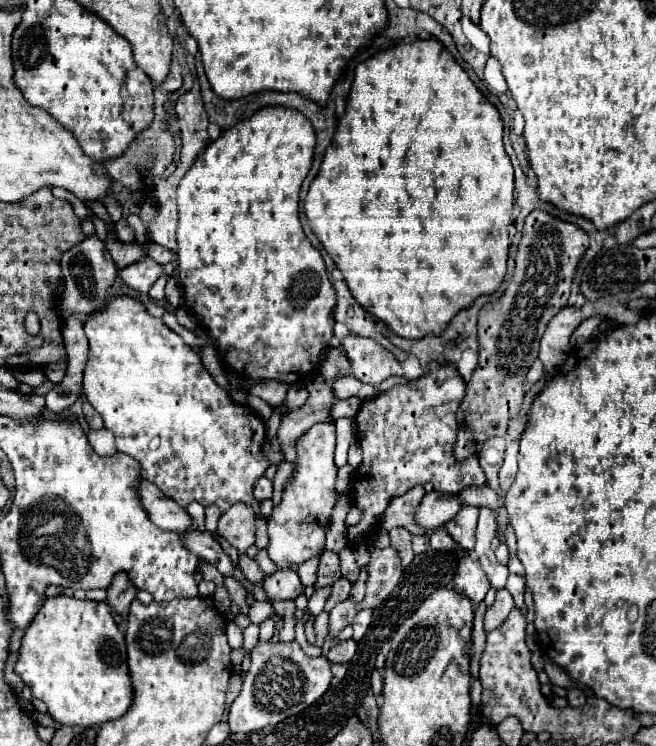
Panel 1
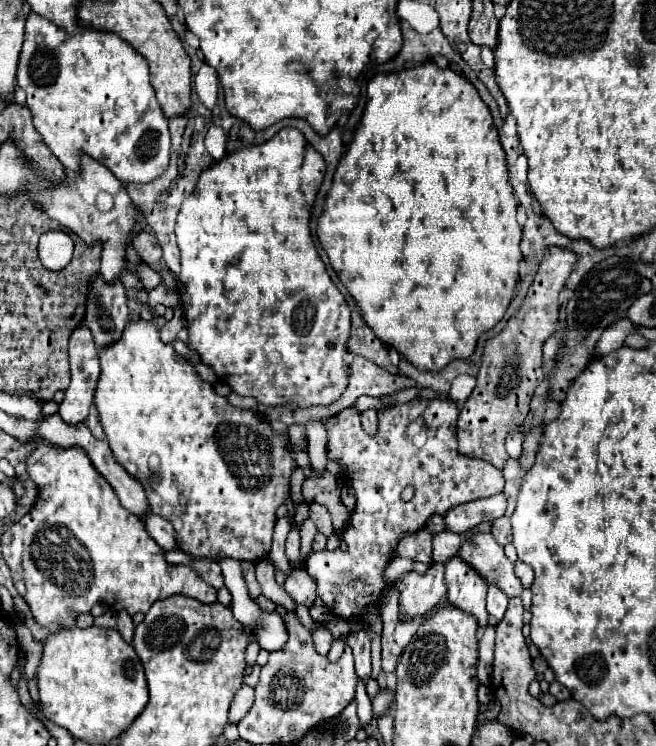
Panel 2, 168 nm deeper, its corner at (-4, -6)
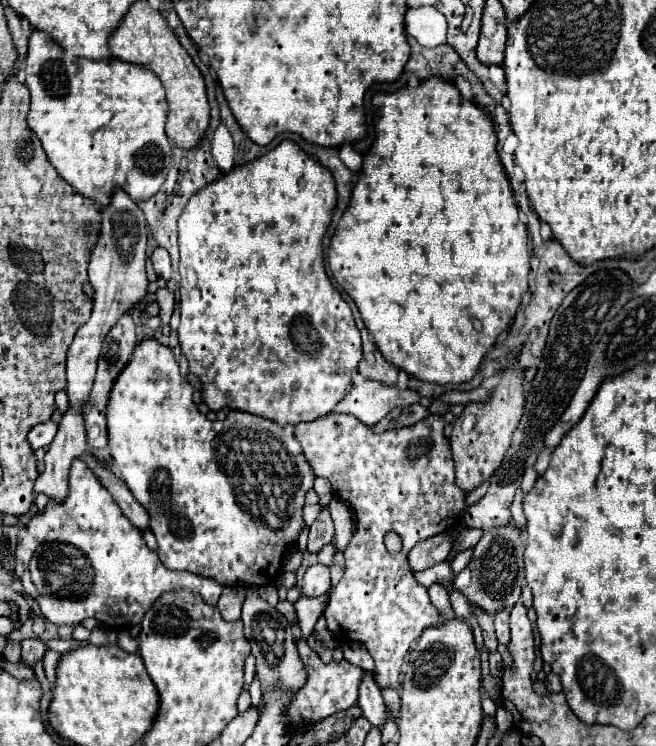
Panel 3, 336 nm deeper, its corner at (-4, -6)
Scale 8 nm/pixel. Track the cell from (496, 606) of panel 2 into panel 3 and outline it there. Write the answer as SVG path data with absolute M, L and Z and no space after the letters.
M499 610L495 612L495 630L497 630L497 640L501 644L509 642L509 610Z

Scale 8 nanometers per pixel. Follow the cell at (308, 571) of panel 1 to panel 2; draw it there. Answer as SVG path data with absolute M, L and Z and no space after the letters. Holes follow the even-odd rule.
M437 398L397 404L379 412L379 430L373 438L363 432L355 408L341 410L333 418L323 420L327 428L327 460L341 464L345 470L343 476L357 498L355 512L343 532L347 550L337 554L313 552L311 558L305 560L305 570L317 582L317 596L323 598L325 606L335 616L361 620L361 616L367 614L367 606L379 604L383 592L389 588L399 592L401 622L429 618L445 600L447 588L443 564L433 563L425 576L407 572L391 582L383 578L383 572L397 556L397 544L425 526L433 514L445 516L449 508L503 492L505 480L501 470L489 462L471 464L467 456L457 452L457 416L459 410L451 400ZM409 484L415 486L415 496L409 502L403 502L401 492Z

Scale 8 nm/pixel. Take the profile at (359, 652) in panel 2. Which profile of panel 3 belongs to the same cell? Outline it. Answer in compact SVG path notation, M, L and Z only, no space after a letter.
M363 670L363 678L359 684L359 700L357 706L363 710L363 716L377 728L385 722L385 702L381 698L381 690L371 672Z

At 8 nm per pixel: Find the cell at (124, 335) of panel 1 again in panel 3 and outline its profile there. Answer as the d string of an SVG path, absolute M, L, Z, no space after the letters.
M145 338L133 348L131 360L125 364L125 368L119 372L111 386L109 394L109 404L107 404L107 432L109 432L109 452L111 458L117 466L117 472L121 474L123 482L129 486L133 492L135 500L149 510L151 516L151 530L157 538L159 546L159 558L169 570L187 570L193 574L209 576L215 578L223 586L263 586L273 582L279 576L283 552L289 544L297 542L299 530L305 524L301 508L305 504L305 492L313 488L313 472L301 452L301 446L293 434L293 426L281 426L273 420L255 416L255 414L245 414L245 412L235 412L229 414L225 420L209 420L207 414L201 414L197 410L197 404L193 402L193 386L179 374L179 364L169 350L169 346L161 344L155 338Z

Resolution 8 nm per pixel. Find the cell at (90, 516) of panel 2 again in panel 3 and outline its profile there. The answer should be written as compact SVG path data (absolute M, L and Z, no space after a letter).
M75 458L71 464L67 498L63 502L49 498L47 508L37 512L29 524L19 530L15 548L15 576L21 580L23 590L37 600L43 618L55 626L75 626L77 622L93 616L107 628L135 626L163 592L191 590L201 594L209 606L215 606L223 592L223 586L213 578L165 568L159 556L147 548L143 532L129 522L109 490L103 488L101 480L81 458Z

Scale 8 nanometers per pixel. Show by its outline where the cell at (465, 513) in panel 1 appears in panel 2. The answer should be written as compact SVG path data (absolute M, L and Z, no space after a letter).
M477 532L471 540L463 540L459 558L467 562L487 584L497 584L509 598L521 596L523 586L513 572L513 562L505 556L503 546L491 532Z

